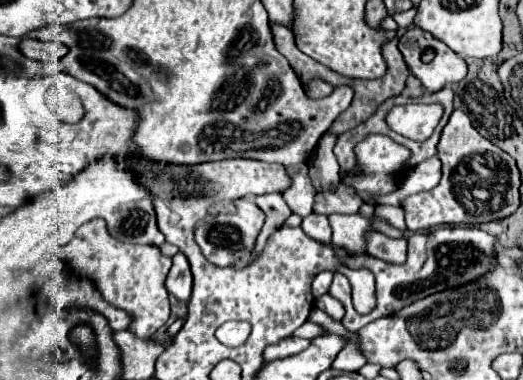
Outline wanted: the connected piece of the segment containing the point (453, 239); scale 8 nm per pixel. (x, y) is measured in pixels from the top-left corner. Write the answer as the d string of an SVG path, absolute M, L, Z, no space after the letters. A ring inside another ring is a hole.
M439 227L437 235L435 233L411 233L407 239L409 255L407 255L407 261L403 265L395 265L395 263L387 263L387 261L377 259L377 257L369 257L369 253L361 253L361 255L343 253L343 249L333 247L339 261L353 263L353 269L367 267L375 273L377 305L369 315L359 315L351 305L351 287L349 287L347 279L343 279L343 273L335 273L333 283L329 287L329 295L339 299L345 307L345 317L341 323L347 329L357 331L363 325L367 325L369 321L385 317L385 315L393 315L417 299L423 299L431 293L443 291L443 289L453 287L453 285L455 287L465 285L465 283L481 277L489 269L489 263L493 257L493 245L495 245L495 239L489 233L481 231L479 227ZM425 265L427 265L427 273L425 273Z

